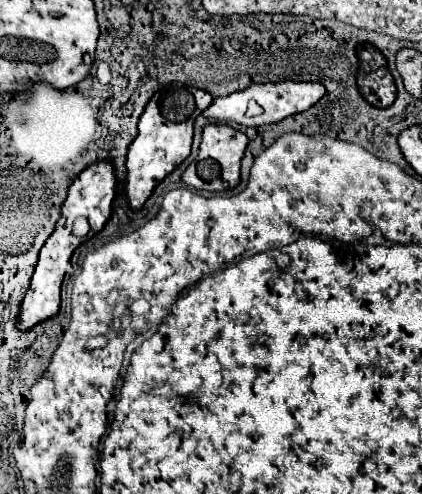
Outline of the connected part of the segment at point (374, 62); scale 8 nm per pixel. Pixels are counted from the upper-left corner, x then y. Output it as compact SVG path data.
M372 44L358 50L358 90L376 108L388 108L396 100L396 84L386 66L386 58Z

